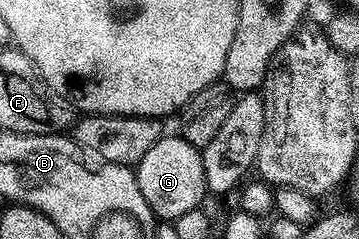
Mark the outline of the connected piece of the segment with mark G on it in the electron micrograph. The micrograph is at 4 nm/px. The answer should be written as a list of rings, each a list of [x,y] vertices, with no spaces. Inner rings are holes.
[[[163,134],[162,139],[156,141],[156,145],[152,145],[152,149],[148,149],[148,153],[144,153],[142,160],[136,164],[136,174],[140,193],[144,193],[144,201],[150,206],[151,213],[162,221],[173,221],[180,217],[180,213],[199,210],[203,206],[202,198],[207,198],[208,195],[201,150],[177,134]]]

